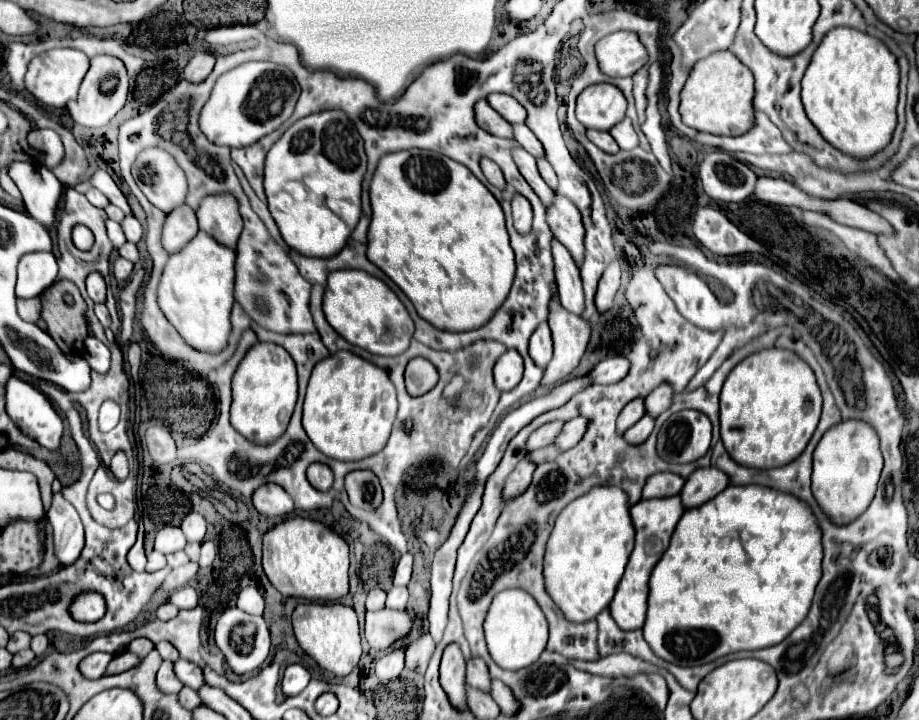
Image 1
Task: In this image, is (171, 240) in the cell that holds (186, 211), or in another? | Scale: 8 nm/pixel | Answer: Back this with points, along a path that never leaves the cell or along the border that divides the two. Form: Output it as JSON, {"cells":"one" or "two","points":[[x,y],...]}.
{"cells":"one","points":[[173,224]]}

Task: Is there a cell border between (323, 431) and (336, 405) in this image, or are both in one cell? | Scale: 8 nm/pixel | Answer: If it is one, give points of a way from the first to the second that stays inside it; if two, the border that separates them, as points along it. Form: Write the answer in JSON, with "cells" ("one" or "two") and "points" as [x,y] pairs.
{"cells":"one","points":[[335,420]]}

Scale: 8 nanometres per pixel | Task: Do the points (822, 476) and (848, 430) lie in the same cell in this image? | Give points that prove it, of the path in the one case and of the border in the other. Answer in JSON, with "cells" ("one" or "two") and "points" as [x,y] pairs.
{"cells":"one","points":[[832,452]]}

